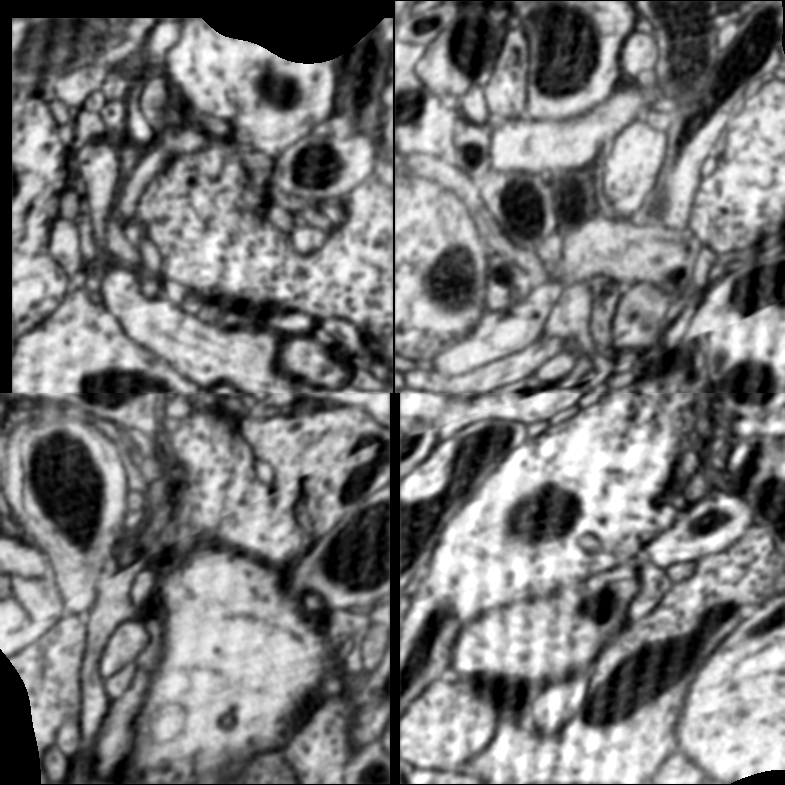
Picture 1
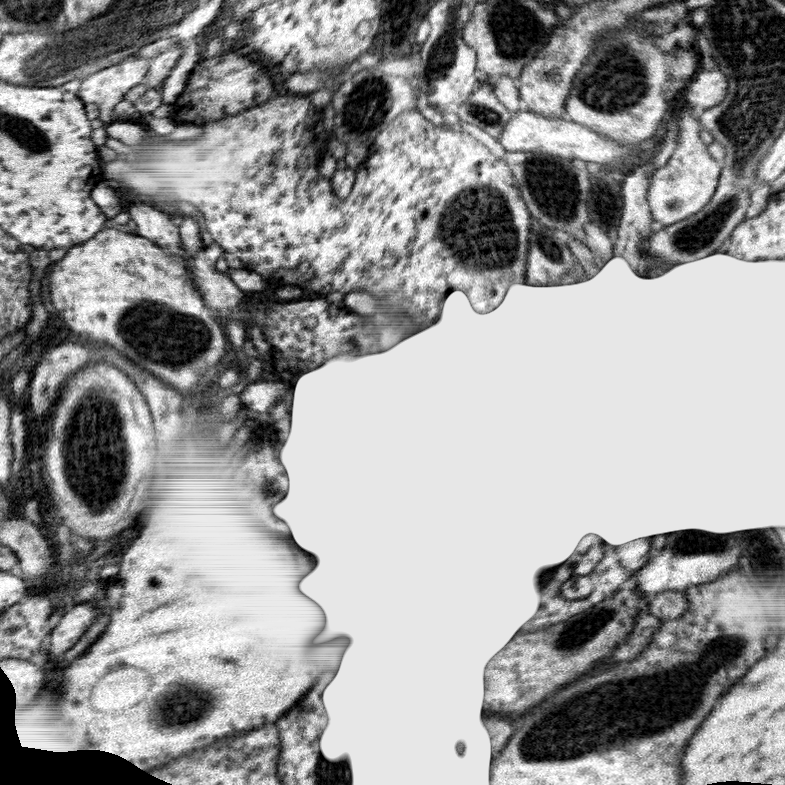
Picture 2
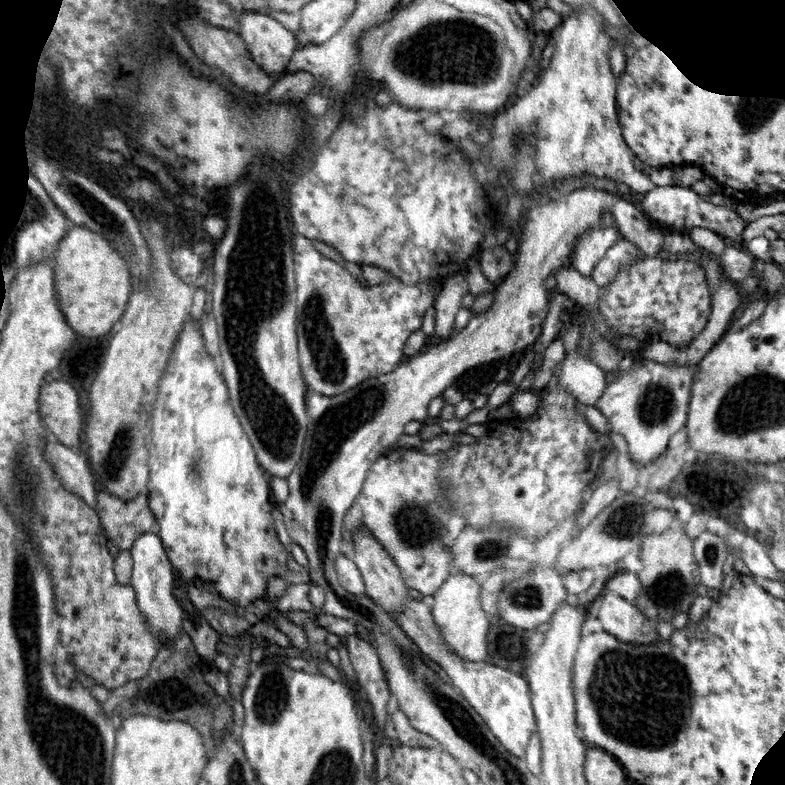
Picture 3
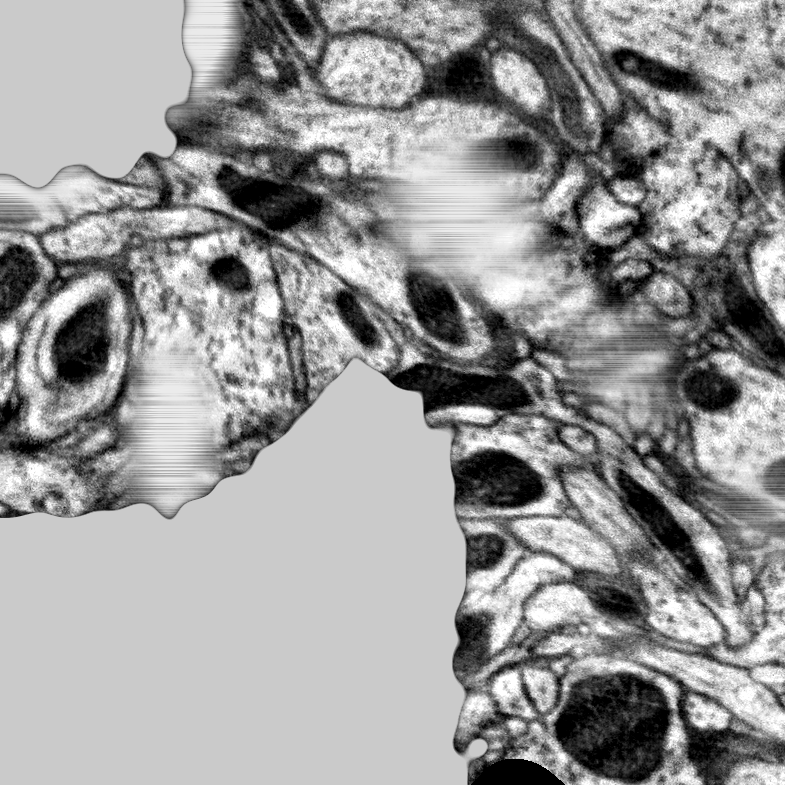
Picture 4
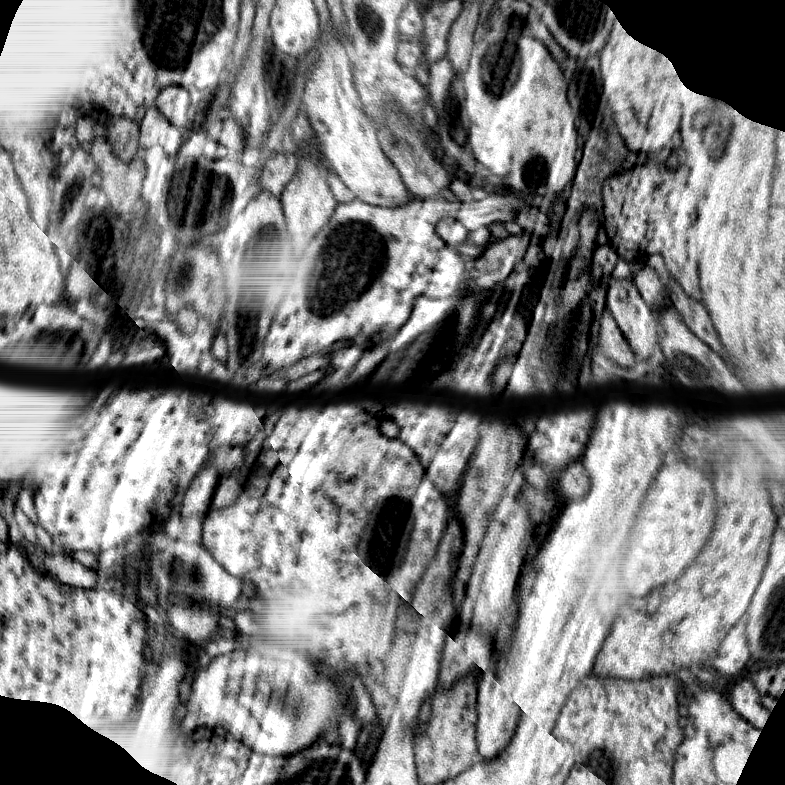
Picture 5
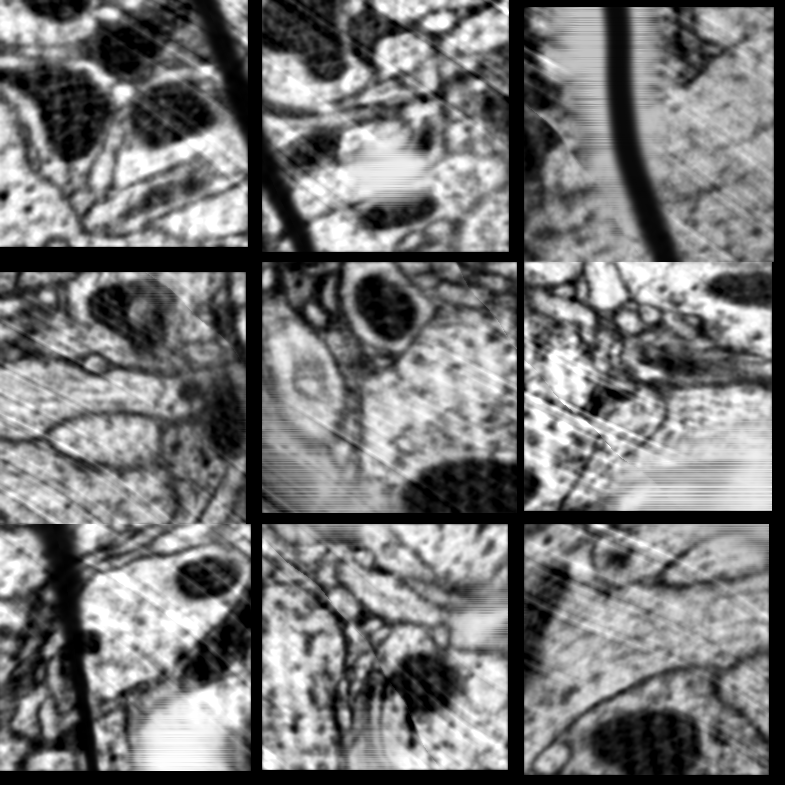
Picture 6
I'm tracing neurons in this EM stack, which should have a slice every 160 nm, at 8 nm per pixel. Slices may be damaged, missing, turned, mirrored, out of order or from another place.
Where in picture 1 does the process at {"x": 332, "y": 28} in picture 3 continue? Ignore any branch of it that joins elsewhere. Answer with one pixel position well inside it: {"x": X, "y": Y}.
{"x": 42, "y": 597}

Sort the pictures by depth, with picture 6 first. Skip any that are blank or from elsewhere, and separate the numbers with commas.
6, 5, 4, 3, 1, 2

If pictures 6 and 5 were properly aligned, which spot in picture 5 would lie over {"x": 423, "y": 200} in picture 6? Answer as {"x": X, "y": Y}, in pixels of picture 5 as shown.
{"x": 365, "y": 12}

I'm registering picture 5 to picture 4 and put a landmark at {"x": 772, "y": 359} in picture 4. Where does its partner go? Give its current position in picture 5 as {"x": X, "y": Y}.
{"x": 584, "y": 103}

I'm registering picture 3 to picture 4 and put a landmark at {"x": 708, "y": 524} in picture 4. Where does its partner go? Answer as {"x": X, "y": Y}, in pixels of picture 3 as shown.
{"x": 398, "y": 701}

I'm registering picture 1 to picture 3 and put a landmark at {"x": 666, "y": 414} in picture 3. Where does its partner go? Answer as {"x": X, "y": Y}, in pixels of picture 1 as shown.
{"x": 311, "y": 161}

